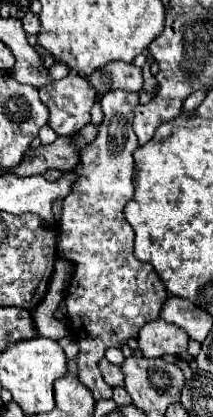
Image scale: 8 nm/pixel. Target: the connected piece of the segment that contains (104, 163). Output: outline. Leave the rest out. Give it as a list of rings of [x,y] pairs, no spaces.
[[[106,93],[100,105],[104,121],[98,127],[96,139],[82,149],[82,163],[76,169],[82,177],[78,185],[74,185],[70,197],[64,199],[64,215],[60,221],[62,235],[58,239],[60,257],[72,261],[76,267],[64,303],[70,331],[80,345],[78,379],[92,391],[96,401],[112,397],[112,389],[102,381],[98,369],[104,351],[108,347],[120,347],[130,337],[136,337],[142,325],[158,319],[160,307],[168,299],[158,273],[134,257],[134,229],[124,217],[124,205],[134,193],[132,153],[138,147],[138,139],[132,121],[138,93]]]

